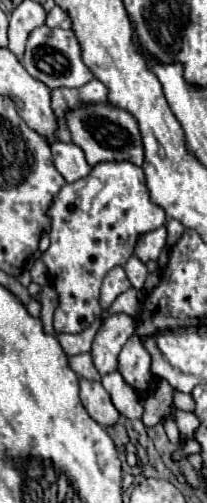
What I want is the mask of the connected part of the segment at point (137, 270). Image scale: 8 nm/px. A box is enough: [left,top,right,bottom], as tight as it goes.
[125,255,147,289]

